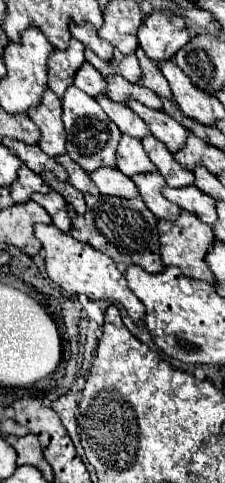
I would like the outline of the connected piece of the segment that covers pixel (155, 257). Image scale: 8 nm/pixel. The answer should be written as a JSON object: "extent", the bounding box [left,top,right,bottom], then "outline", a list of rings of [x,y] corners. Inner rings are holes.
{"extent":[68,194,164,274],"outline":[[[86,194],[86,214],[76,214],[72,206],[68,206],[68,214],[72,218],[70,234],[90,244],[92,248],[104,252],[114,260],[120,272],[126,272],[130,264],[142,266],[150,274],[158,274],[164,270],[164,264],[160,260],[160,244],[158,244],[158,220],[156,216],[146,208],[142,198],[118,198],[118,196],[92,196]]]}

